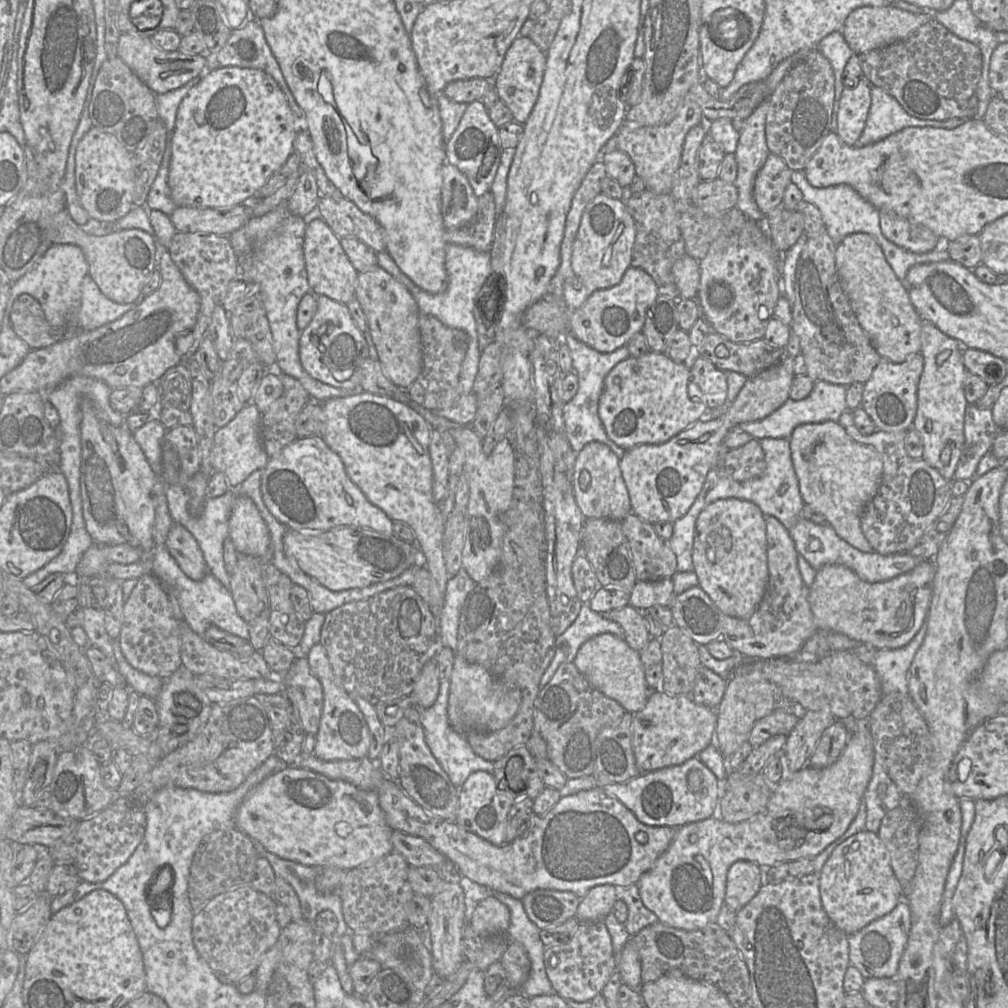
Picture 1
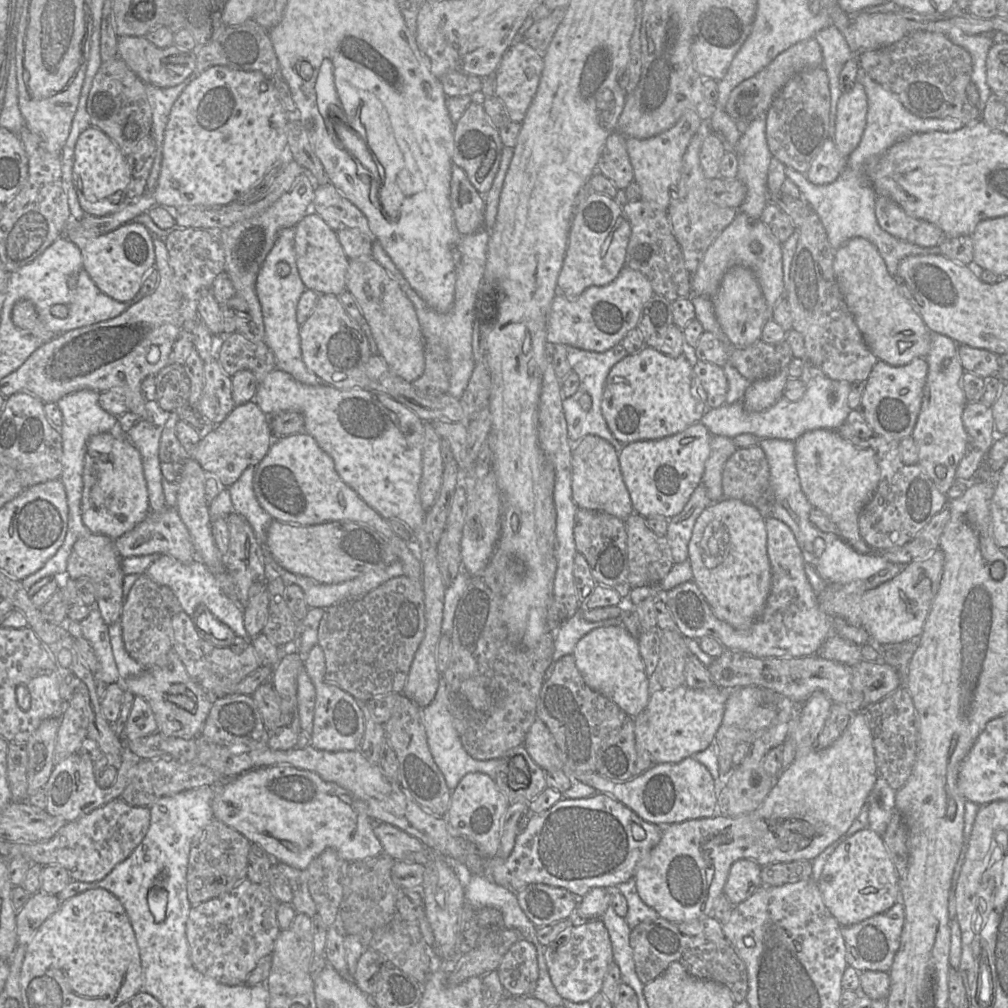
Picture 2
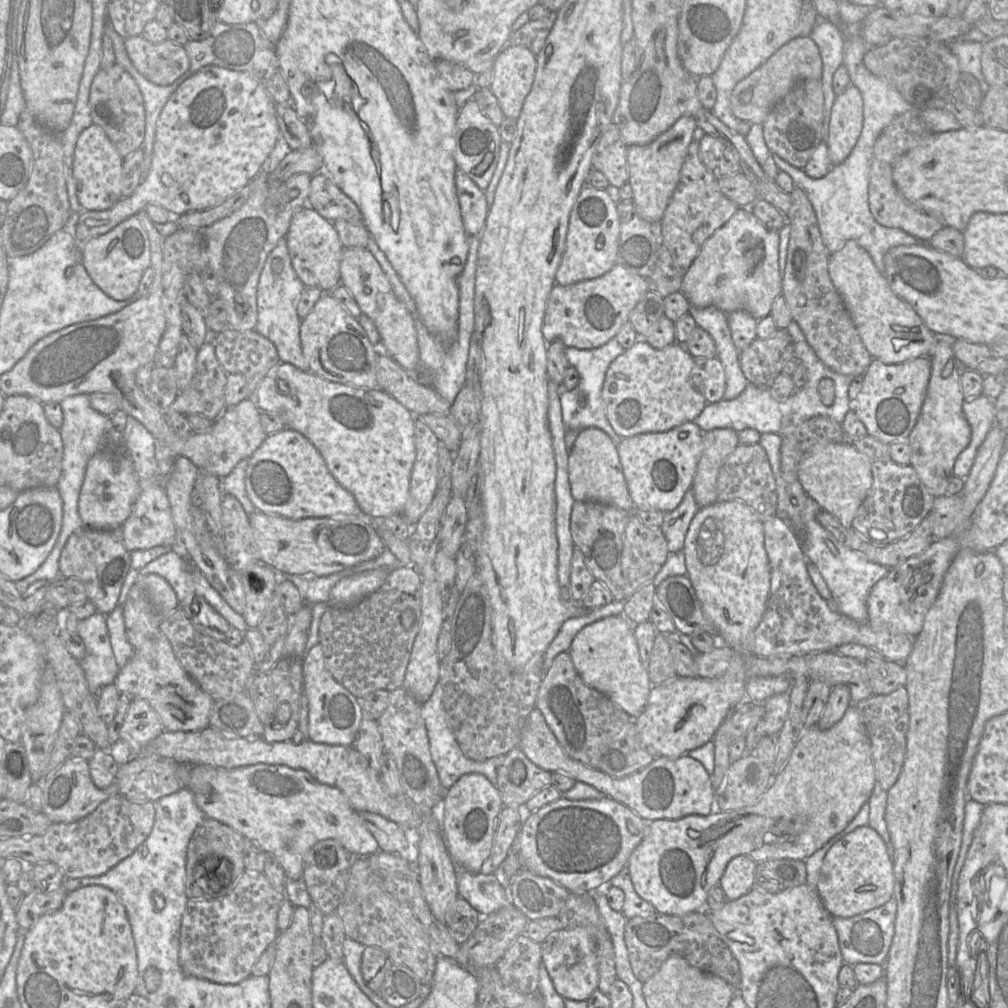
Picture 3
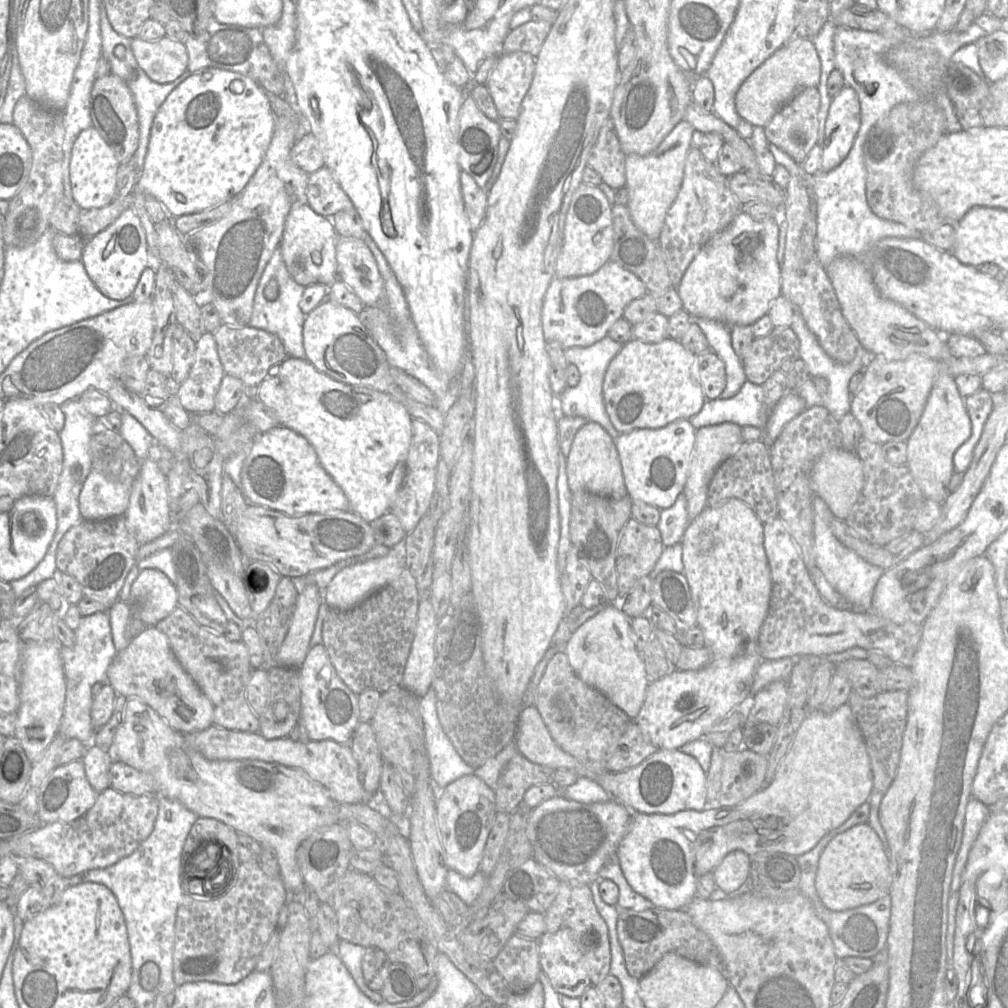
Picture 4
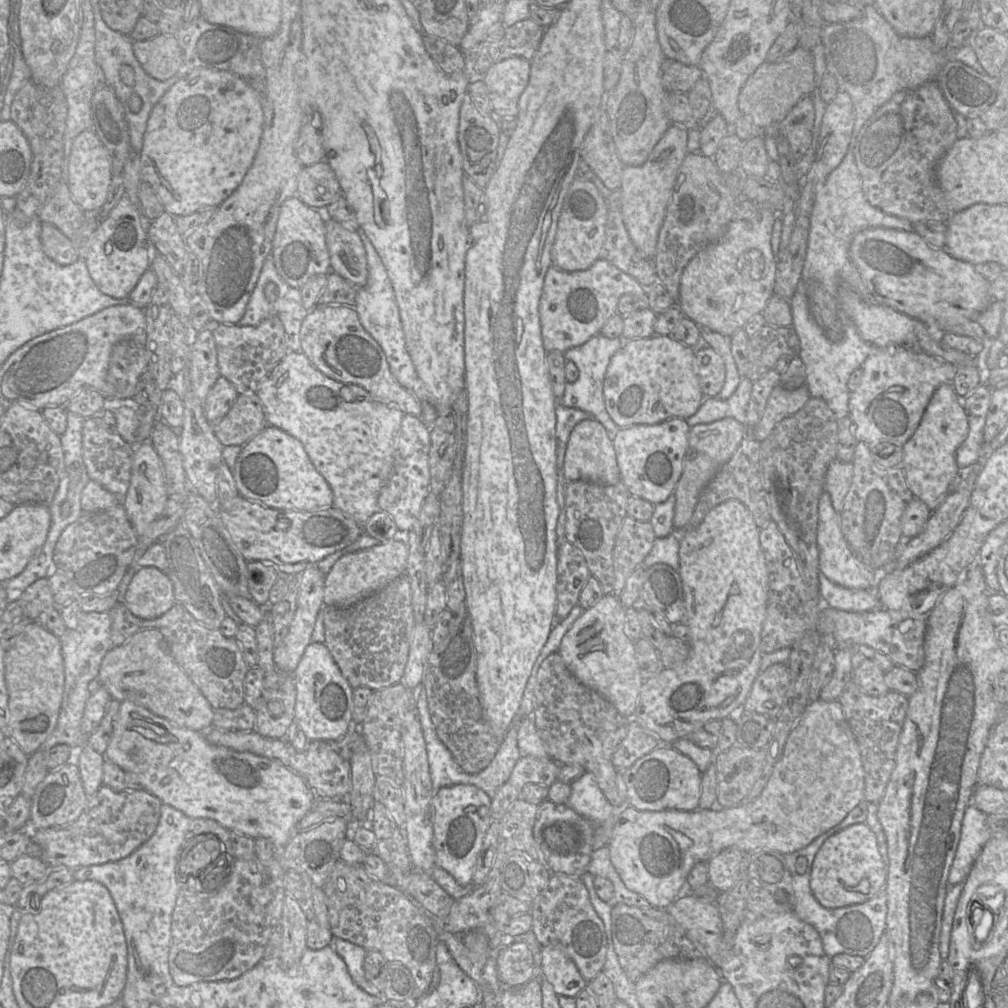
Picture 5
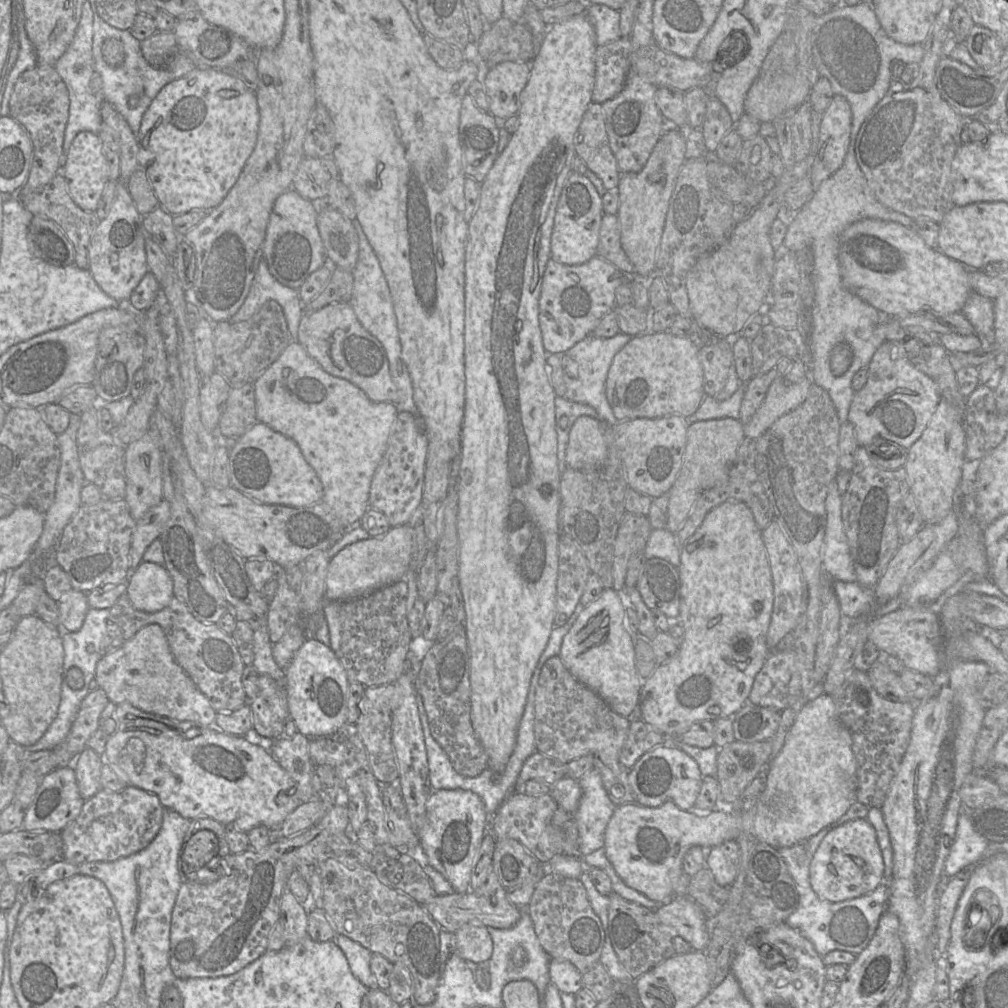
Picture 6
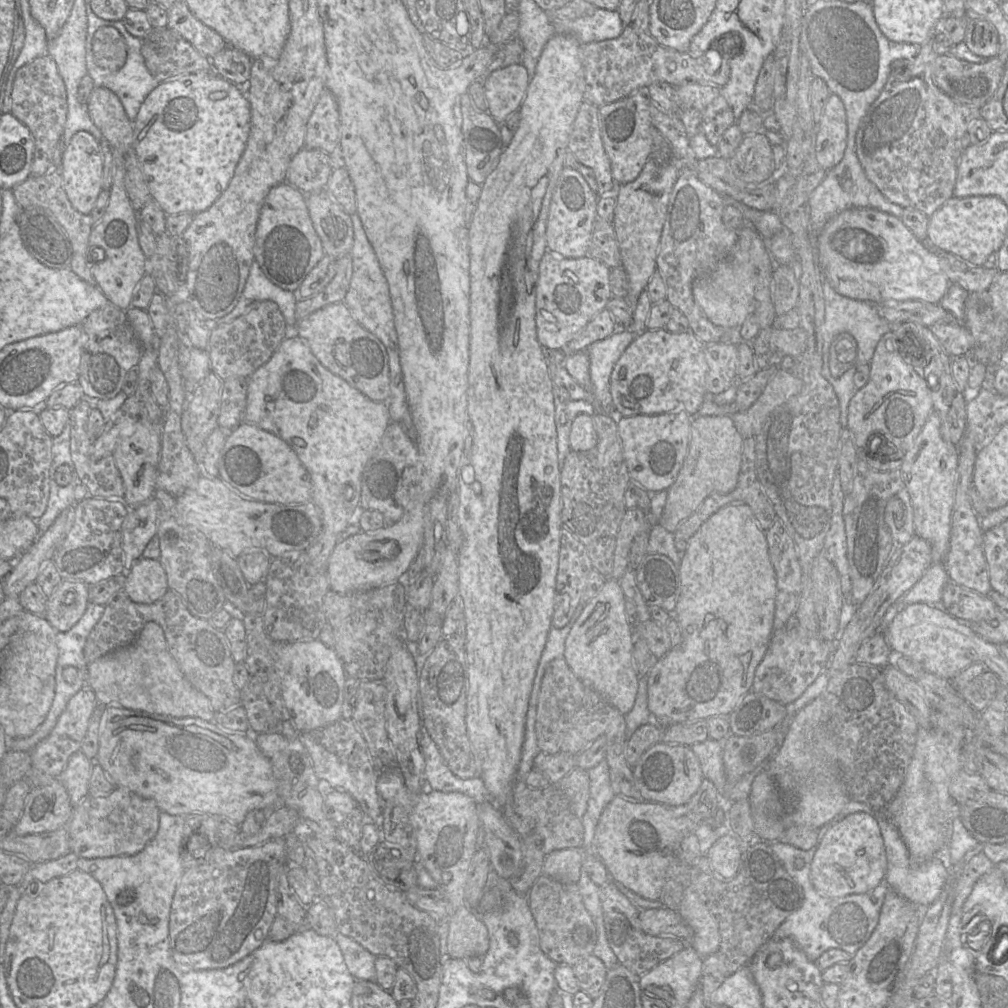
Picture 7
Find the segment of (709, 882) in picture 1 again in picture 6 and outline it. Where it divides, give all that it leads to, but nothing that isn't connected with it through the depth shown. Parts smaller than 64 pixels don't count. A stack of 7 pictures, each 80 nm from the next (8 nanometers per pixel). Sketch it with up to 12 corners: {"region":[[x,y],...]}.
{"region":[[824,693],[748,811],[616,807],[606,858],[660,905],[691,847],[804,842],[857,801],[851,734]]}

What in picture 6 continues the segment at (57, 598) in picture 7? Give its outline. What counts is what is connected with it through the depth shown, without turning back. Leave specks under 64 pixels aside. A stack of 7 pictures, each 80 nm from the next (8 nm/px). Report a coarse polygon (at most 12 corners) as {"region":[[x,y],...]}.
{"region":[[71,589],[56,602],[60,630],[78,631],[89,609],[86,593]]}

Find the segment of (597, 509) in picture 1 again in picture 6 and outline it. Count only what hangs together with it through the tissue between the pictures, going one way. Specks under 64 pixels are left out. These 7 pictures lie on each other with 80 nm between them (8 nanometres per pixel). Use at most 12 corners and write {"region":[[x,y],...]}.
{"region":[[579,416],[566,464],[597,469],[608,457],[605,421]]}

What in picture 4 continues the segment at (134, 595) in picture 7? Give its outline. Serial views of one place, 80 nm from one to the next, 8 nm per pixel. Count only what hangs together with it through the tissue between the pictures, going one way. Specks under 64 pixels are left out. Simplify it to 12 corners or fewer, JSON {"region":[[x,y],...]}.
{"region":[[141,570],[130,601],[147,626],[178,606],[162,571]]}

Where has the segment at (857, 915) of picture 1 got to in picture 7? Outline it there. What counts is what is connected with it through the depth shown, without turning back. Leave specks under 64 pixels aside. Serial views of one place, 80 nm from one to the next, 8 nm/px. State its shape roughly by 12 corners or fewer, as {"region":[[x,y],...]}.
{"region":[[855,812],[821,839],[810,865],[827,897],[885,880],[873,813]]}

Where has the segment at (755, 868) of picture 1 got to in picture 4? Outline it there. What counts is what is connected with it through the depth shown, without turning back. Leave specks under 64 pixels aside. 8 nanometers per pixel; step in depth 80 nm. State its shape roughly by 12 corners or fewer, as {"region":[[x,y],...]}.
{"region":[[733,850],[712,871],[724,897],[749,881],[749,855]]}

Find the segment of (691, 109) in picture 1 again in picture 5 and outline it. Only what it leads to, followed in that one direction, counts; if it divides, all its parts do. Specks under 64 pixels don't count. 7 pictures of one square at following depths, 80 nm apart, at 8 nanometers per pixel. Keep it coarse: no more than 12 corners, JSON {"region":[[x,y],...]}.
{"region":[[671,124],[644,164],[623,168],[620,212],[645,259],[688,154]]}

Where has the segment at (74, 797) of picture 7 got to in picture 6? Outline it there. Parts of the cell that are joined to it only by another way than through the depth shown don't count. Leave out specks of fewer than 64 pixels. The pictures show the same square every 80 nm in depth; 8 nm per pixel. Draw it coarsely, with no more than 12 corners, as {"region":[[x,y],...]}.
{"region":[[85,747],[71,765],[79,793],[101,789],[103,756]]}

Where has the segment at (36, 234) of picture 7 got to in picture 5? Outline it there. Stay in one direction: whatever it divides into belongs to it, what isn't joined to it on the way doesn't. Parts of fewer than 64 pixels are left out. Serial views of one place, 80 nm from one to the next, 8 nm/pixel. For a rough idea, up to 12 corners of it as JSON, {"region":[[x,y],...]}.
{"region":[[42,223],[40,242],[59,265],[79,259],[72,242],[52,224]]}

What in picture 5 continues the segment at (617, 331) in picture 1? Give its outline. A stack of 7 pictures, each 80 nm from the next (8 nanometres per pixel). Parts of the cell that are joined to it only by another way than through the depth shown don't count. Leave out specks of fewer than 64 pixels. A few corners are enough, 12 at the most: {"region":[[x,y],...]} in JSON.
{"region":[[602,258],[548,268],[539,302],[546,351],[598,334],[620,297],[647,300]]}

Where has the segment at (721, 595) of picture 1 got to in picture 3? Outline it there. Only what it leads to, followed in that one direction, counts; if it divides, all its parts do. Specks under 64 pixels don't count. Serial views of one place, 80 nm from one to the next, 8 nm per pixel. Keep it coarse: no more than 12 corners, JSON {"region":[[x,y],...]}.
{"region":[[699,508],[683,552],[719,640],[751,653],[771,586],[763,522]]}

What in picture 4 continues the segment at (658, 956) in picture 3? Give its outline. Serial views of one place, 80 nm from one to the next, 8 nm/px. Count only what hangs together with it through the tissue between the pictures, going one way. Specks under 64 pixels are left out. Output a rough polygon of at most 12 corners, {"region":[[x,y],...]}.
{"region":[[619,909],[628,973],[667,953],[724,973],[710,937],[684,909]]}

